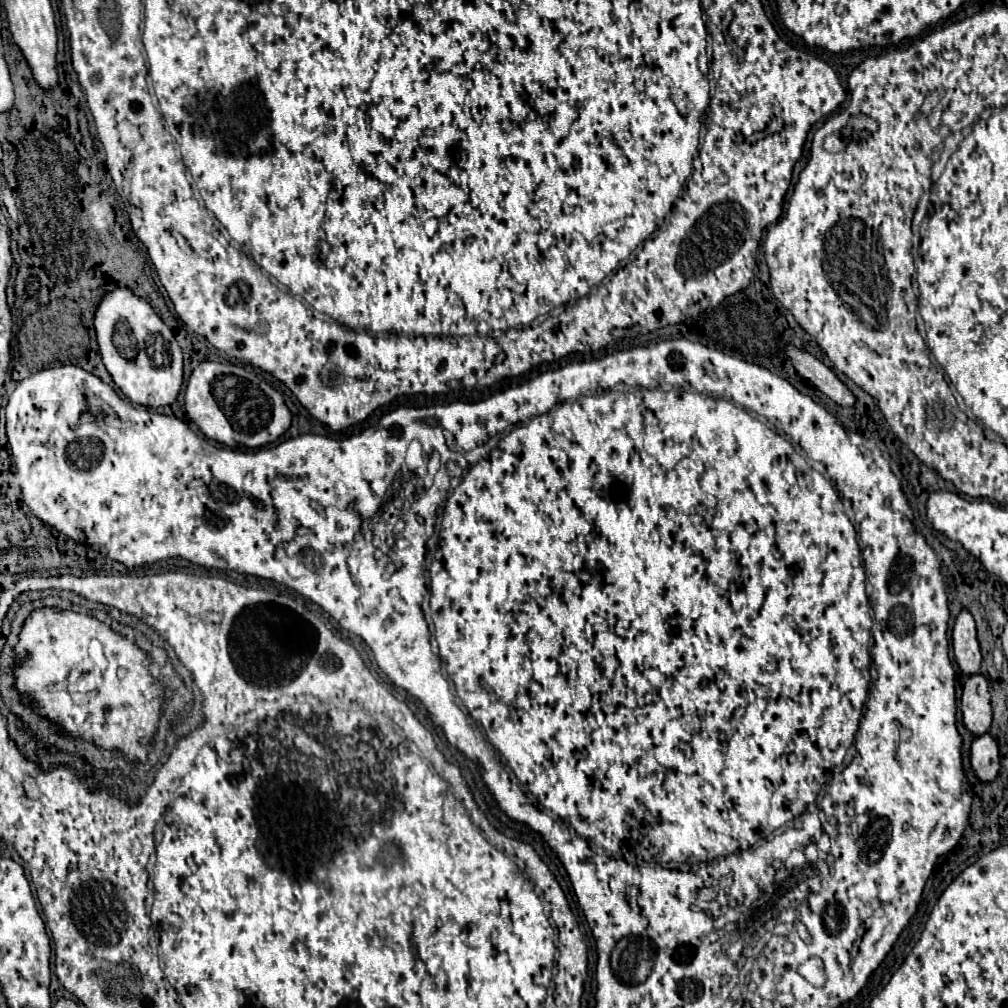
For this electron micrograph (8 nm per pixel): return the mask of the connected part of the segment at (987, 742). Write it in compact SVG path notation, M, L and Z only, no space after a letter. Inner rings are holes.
M982 734L972 742L970 750L972 770L982 782L990 782L998 776L1000 770L1000 748L998 740L992 734Z

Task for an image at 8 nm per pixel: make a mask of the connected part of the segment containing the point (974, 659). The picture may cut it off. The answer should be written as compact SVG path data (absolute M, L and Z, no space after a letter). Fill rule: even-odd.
M962 610L954 622L952 630L954 658L964 674L976 674L982 664L982 652L976 636L976 622L970 610Z

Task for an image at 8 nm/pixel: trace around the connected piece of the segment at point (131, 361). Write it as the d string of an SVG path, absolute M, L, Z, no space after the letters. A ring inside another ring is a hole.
M118 286L116 290L104 294L100 306L96 306L94 312L94 330L104 366L130 402L158 408L176 400L182 388L182 350L174 338L174 332L162 322L162 318L144 298L132 294L128 286ZM118 322L126 322L128 330L132 332L136 346L132 358L124 356L124 352L114 346L114 332Z

